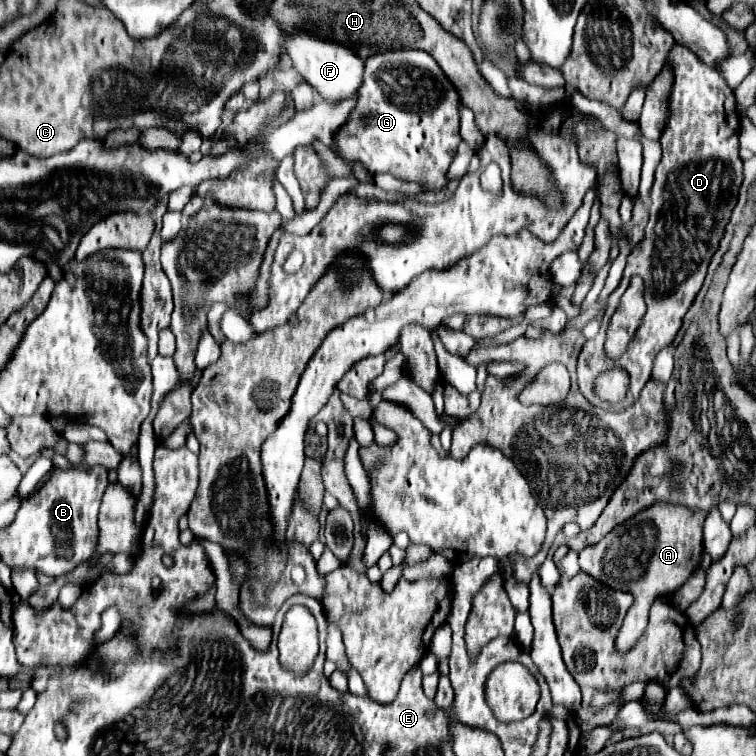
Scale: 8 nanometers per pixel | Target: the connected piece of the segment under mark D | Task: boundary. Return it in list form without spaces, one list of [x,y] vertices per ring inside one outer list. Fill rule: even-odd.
[[[674,44],[664,64],[672,66],[674,84],[668,98],[668,120],[660,136],[662,160],[656,166],[646,236],[630,252],[622,279],[609,297],[600,330],[594,339],[586,343],[586,348],[583,346],[577,360],[576,373],[580,392],[592,404],[602,408],[606,407],[607,402],[596,396],[594,381],[608,367],[620,366],[630,374],[628,392],[622,402],[624,408],[636,402],[642,386],[650,380],[656,354],[674,340],[682,326],[684,314],[702,288],[708,264],[712,260],[712,254],[718,250],[726,224],[730,222],[744,178],[742,160],[738,154],[740,112],[732,88],[716,70],[708,68],[682,46]],[[632,276],[640,276],[644,280],[646,314],[632,342],[628,344],[628,350],[618,358],[611,358],[603,348],[606,330]]]

